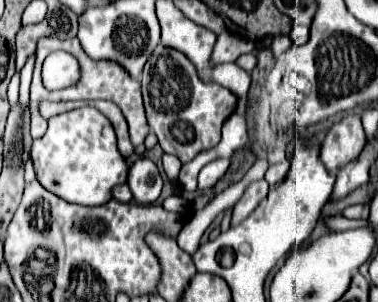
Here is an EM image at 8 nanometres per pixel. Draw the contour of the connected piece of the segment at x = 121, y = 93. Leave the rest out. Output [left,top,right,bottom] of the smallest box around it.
[31,37,149,147]

